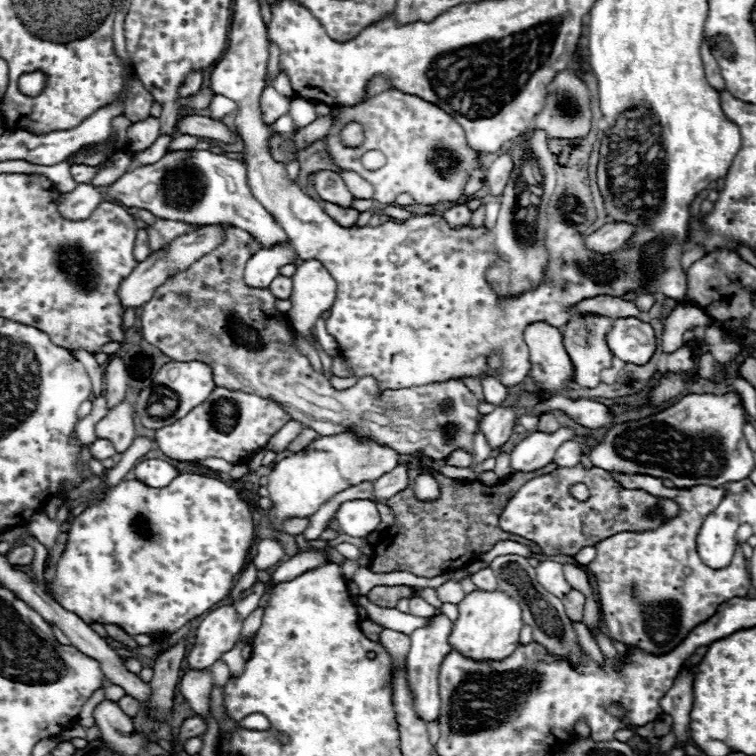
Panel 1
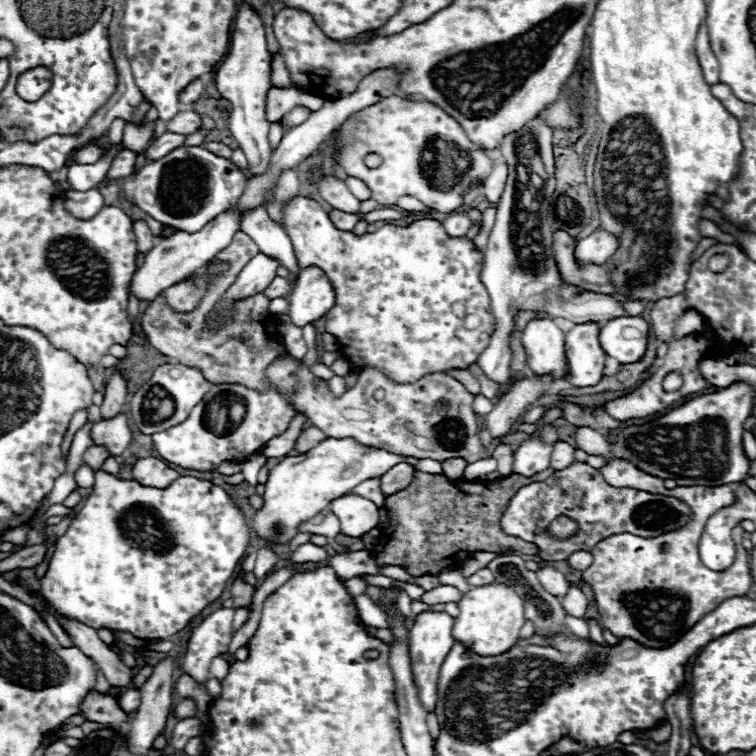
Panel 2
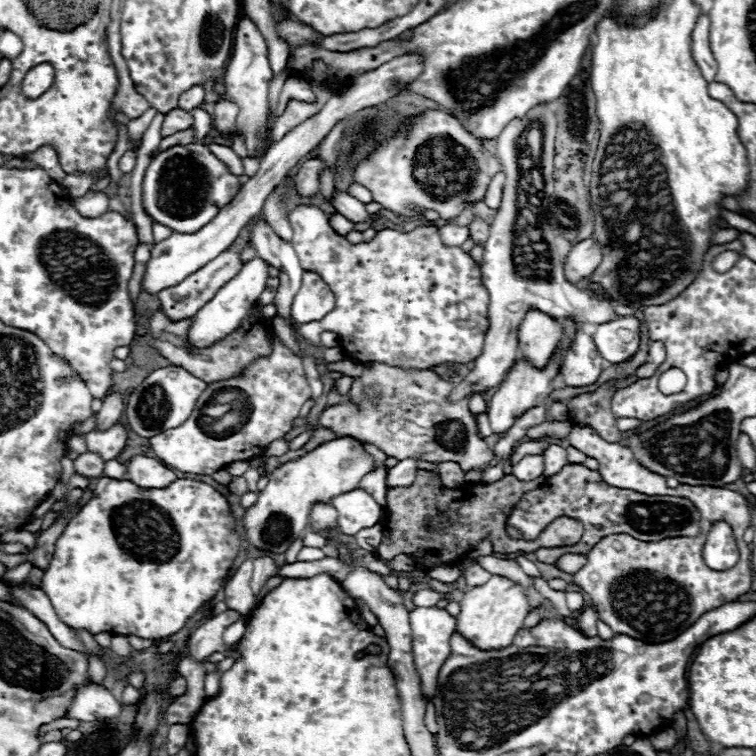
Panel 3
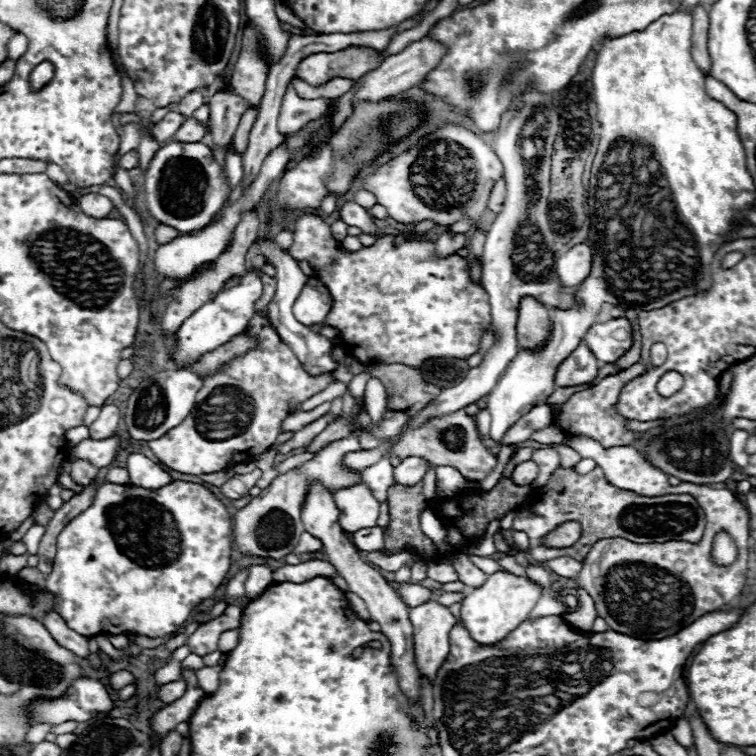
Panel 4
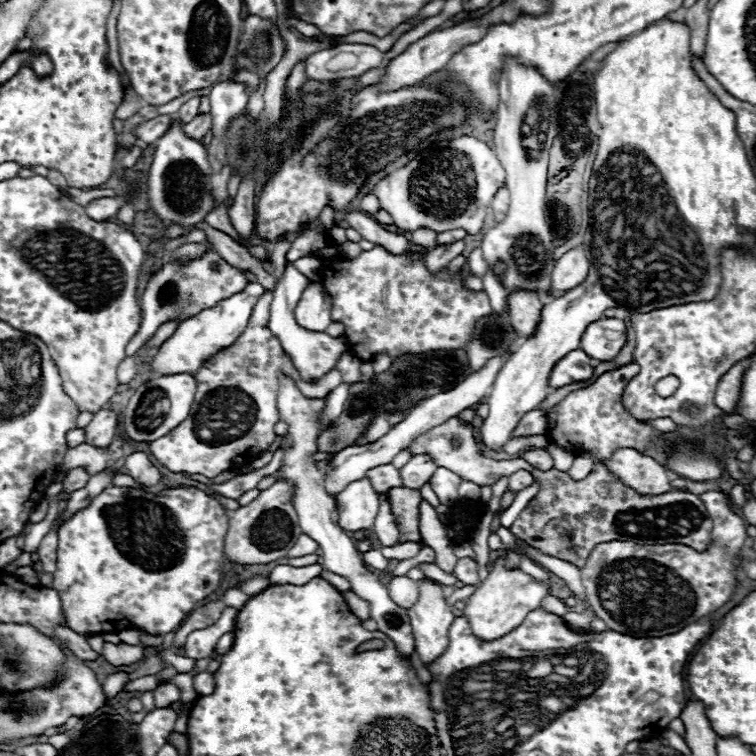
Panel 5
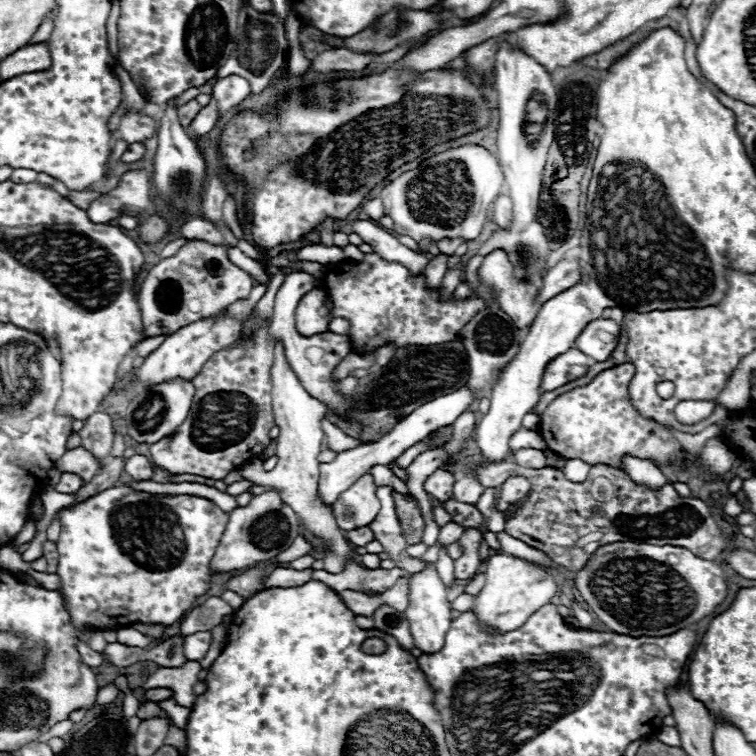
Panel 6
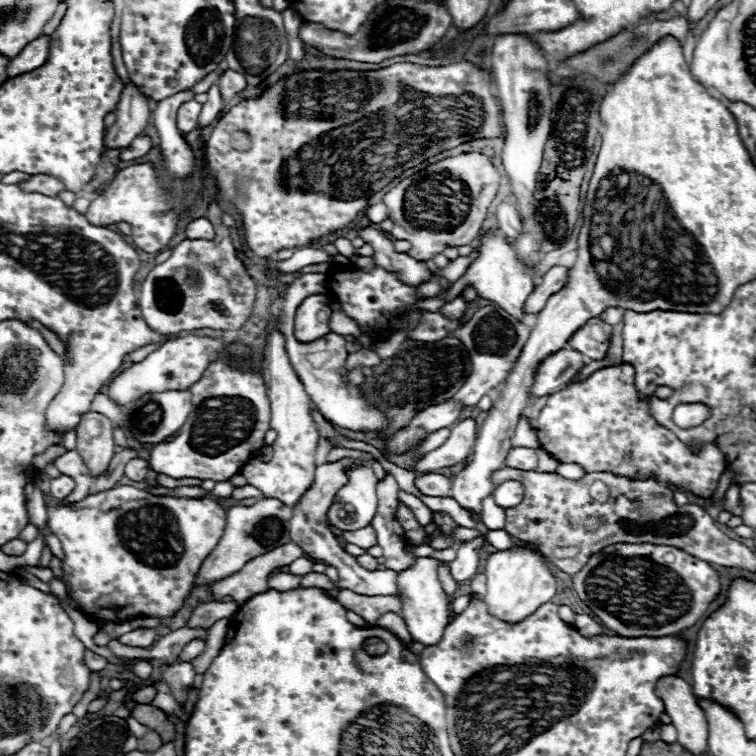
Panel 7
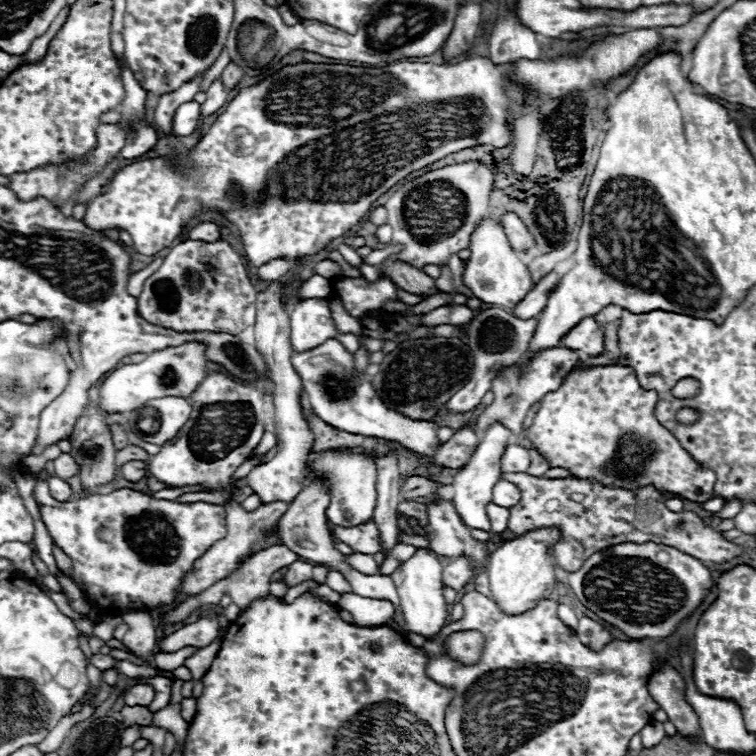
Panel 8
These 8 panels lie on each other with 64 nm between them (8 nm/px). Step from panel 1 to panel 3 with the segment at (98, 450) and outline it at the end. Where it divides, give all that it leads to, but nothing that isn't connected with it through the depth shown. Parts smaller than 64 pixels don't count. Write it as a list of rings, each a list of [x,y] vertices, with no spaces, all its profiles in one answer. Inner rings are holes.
[[[86,452],[74,460],[74,472],[84,478],[98,478],[102,476],[102,470],[104,470],[104,462],[96,454]]]

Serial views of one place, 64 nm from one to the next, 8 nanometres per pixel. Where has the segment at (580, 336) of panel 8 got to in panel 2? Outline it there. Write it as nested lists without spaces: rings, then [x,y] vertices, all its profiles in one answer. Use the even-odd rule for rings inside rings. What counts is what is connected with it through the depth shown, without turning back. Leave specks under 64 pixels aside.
[[[620,316],[606,322],[598,334],[600,346],[606,356],[620,364],[638,362],[646,352],[648,322],[640,316]]]

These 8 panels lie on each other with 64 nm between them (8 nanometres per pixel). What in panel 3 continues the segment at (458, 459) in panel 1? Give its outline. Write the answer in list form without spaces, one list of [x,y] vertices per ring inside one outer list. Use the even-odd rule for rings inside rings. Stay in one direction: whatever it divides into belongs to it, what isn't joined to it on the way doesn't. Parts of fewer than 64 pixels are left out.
[[[442,462],[442,464],[438,464],[438,476],[442,480],[442,486],[446,486],[450,490],[456,490],[456,488],[466,484],[464,472],[460,470],[460,466],[456,462]]]

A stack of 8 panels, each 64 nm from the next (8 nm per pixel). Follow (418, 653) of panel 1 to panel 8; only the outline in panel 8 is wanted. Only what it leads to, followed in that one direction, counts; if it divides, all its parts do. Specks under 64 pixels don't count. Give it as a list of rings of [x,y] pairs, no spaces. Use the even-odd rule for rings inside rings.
[[[416,548],[416,552],[402,562],[392,574],[390,574],[398,596],[400,596],[400,608],[406,618],[406,628],[410,632],[422,634],[422,636],[434,636],[446,622],[446,602],[442,596],[442,562],[430,554],[426,548]]]

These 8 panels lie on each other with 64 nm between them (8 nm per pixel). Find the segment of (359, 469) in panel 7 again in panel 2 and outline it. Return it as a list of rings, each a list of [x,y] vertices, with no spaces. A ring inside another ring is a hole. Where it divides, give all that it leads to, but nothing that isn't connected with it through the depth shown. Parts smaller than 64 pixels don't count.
[[[344,494],[332,500],[330,510],[340,520],[342,534],[352,538],[358,538],[364,532],[376,528],[380,518],[380,508],[372,500],[358,494]]]

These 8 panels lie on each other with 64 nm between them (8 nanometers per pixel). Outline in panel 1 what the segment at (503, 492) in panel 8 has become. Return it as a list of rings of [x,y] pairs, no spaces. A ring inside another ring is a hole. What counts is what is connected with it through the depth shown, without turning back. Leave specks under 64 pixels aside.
[[[560,428],[554,434],[532,432],[510,452],[510,466],[514,472],[532,472],[552,462],[554,452],[566,440],[572,440],[574,430]]]

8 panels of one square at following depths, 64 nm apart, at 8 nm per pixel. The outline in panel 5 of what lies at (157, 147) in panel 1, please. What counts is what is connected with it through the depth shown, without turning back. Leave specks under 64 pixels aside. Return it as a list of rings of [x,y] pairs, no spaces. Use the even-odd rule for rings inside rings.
[[[208,112],[208,114],[198,114],[192,122],[184,124],[182,130],[184,130],[190,138],[194,138],[194,140],[202,140],[202,138],[212,130],[212,114],[210,114],[210,112]]]

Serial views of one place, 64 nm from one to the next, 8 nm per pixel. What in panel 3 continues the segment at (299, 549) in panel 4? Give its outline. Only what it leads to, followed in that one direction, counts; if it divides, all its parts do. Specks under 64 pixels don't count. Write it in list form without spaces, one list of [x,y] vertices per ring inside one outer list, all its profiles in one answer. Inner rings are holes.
[[[304,532],[302,534],[302,544],[310,546],[310,548],[322,548],[322,546],[326,546],[326,538],[322,538],[316,532]]]

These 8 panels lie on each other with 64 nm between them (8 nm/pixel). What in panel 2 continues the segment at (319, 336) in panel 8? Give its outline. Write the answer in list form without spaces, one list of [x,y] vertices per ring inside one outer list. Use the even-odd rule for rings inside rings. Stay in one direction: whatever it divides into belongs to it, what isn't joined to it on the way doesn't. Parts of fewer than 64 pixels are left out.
[[[308,266],[300,270],[288,300],[290,320],[302,328],[304,324],[320,320],[334,306],[336,294],[326,274],[316,266]]]

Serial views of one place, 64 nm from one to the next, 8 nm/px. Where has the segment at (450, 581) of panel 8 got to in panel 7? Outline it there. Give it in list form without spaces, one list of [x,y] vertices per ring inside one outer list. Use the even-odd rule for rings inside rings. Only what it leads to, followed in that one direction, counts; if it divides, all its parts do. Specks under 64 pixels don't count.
[[[482,538],[470,540],[470,542],[462,542],[456,550],[456,558],[448,564],[450,574],[456,582],[464,582],[468,578],[476,576],[476,568],[478,568],[478,550],[482,546]]]

